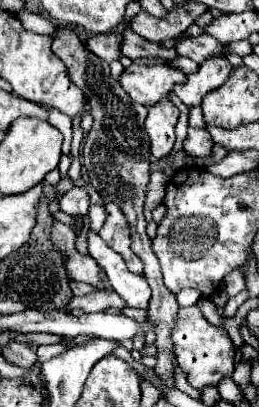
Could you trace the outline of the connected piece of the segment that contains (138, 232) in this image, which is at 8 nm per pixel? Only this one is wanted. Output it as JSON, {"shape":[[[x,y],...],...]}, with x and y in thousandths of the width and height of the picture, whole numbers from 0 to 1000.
{"shape":[[[228,71],[205,91],[205,130],[251,155],[266,194],[328,229],[351,283],[359,283],[359,312],[336,327],[336,346],[320,356],[320,410],[336,415],[344,450],[367,459],[367,469],[390,479],[398,494],[436,494],[459,504],[459,514],[483,523],[498,558],[506,558],[506,612],[544,631],[552,641],[552,681],[575,690],[575,705],[591,710],[591,730],[568,754],[568,789],[591,799],[598,813],[598,848],[606,848],[606,897],[598,921],[614,941],[645,956],[676,956],[676,867],[668,867],[668,838],[660,813],[683,784],[691,749],[676,740],[676,725],[637,710],[622,686],[622,661],[598,622],[583,617],[583,587],[560,572],[560,533],[552,533],[552,489],[560,464],[575,450],[575,337],[560,327],[560,287],[568,263],[529,258],[475,219],[459,219],[459,204],[421,179],[421,155],[344,130],[313,101],[313,91],[274,71]]]}

